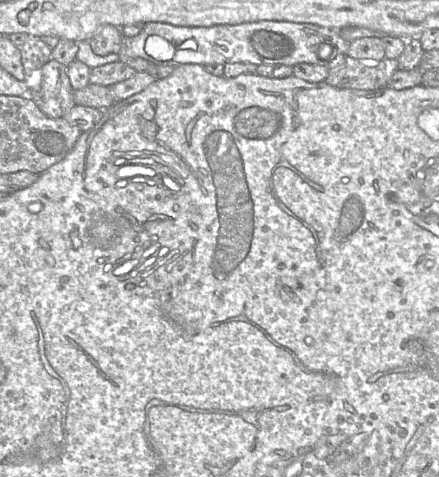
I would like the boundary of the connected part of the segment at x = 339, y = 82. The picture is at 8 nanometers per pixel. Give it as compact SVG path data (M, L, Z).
M348 55L336 56L325 82L336 88L376 90L387 84L398 70L397 59L384 58L379 62L360 61Z

